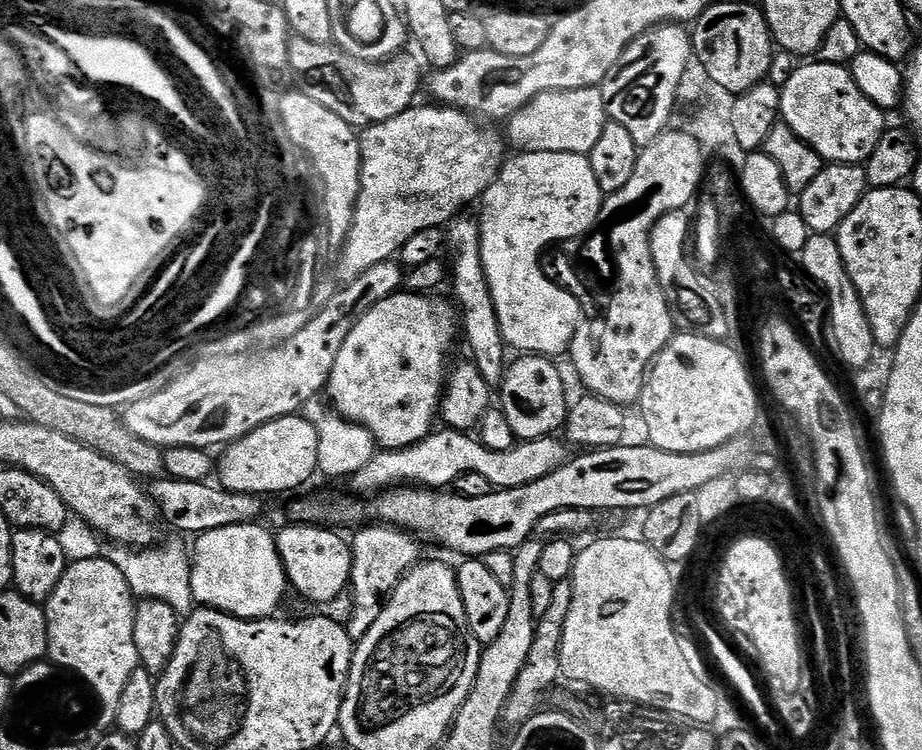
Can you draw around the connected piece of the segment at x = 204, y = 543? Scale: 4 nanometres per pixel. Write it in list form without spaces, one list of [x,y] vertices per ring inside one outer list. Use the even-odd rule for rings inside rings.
[[[263,523],[239,524],[226,526],[222,530],[210,530],[199,533],[195,537],[196,549],[190,552],[192,565],[193,598],[197,605],[206,608],[216,608],[228,616],[236,616],[240,620],[262,620],[277,615],[284,595],[289,595],[290,585],[288,575],[280,561],[276,549],[276,537],[263,528]]]

